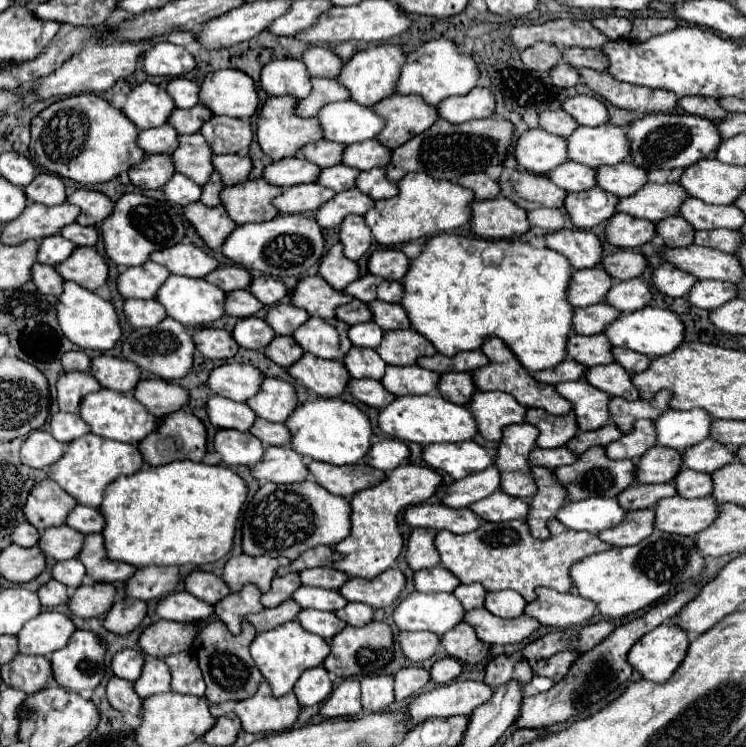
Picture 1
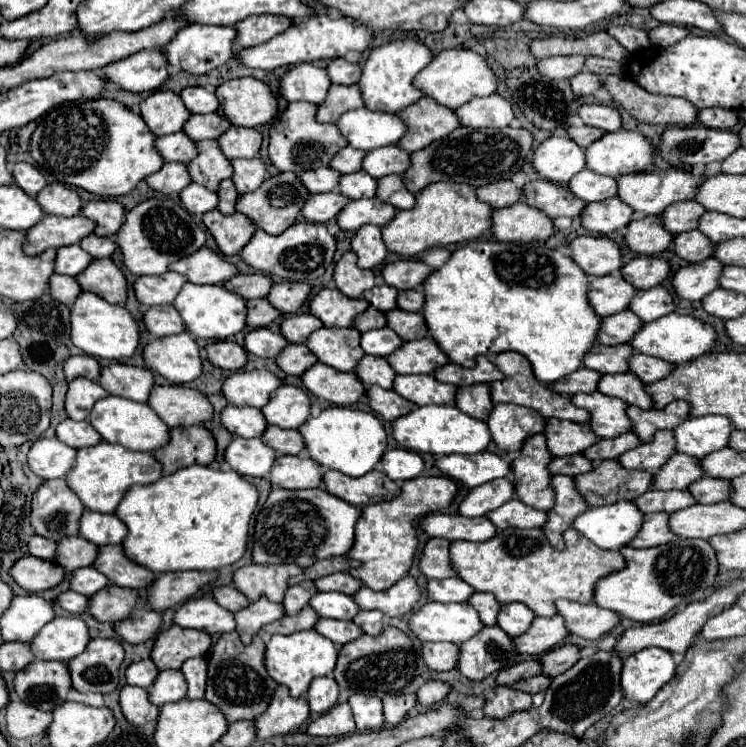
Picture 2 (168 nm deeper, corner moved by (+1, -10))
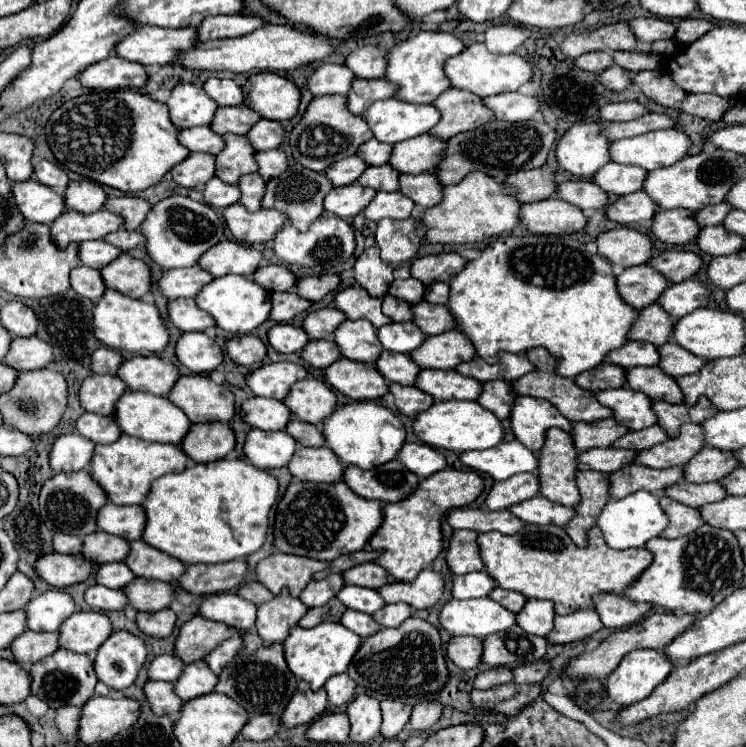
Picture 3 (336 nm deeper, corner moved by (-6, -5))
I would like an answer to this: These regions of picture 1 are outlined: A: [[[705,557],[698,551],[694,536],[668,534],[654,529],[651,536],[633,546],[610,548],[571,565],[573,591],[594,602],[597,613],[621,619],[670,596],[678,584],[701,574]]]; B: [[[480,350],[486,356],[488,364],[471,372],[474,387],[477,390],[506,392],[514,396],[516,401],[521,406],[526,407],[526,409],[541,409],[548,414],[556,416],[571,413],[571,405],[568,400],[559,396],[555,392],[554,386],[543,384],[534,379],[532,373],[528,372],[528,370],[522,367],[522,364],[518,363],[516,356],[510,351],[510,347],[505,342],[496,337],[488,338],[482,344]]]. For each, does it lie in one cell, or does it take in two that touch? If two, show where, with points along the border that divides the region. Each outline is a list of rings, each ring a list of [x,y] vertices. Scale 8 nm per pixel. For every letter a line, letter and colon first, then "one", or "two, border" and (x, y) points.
A: one
B: one

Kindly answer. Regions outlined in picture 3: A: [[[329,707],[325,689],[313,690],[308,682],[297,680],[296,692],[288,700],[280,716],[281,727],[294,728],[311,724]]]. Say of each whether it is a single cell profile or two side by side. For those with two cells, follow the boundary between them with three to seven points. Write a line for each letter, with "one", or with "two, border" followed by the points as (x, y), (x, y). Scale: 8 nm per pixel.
A: one

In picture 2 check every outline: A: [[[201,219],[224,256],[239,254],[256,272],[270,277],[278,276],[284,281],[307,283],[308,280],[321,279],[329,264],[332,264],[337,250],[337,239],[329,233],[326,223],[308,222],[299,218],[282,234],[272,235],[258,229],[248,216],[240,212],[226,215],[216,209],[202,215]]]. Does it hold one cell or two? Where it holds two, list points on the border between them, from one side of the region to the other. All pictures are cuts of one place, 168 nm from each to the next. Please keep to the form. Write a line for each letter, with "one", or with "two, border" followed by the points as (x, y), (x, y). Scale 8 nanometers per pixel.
A: two, border (257, 228), (240, 250), (240, 254)

